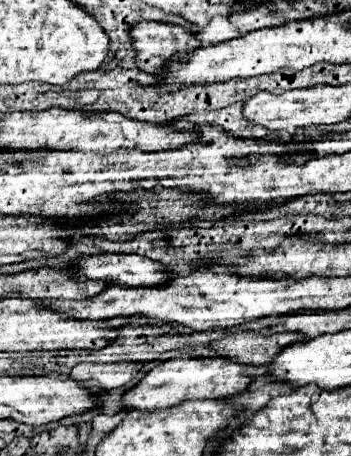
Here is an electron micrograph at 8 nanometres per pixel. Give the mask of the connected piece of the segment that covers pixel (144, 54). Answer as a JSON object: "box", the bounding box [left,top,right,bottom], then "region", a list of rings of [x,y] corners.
{"box":[130,20,200,74],"region":[[[146,20],[136,22],[130,28],[130,40],[136,50],[136,66],[150,74],[162,70],[174,54],[200,48],[200,42],[186,28]]]}

